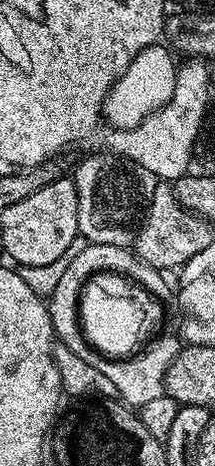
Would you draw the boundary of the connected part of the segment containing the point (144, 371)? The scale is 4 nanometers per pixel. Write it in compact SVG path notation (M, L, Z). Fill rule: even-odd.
M47 298L46 304L51 317L51 327L55 329L56 339L62 346L69 348L69 352L73 352L73 356L81 356L81 360L85 360L85 364L89 364L89 368L97 368L99 372L103 373L116 386L119 398L128 406L141 408L145 404L149 404L149 400L157 400L157 396L165 393L163 381L167 375L169 364L173 364L177 353L173 335L164 333L162 336L156 336L141 353L133 355L132 358L112 360L98 354L83 339L83 330L79 326L79 314L71 314L71 298L55 298L55 302Z

